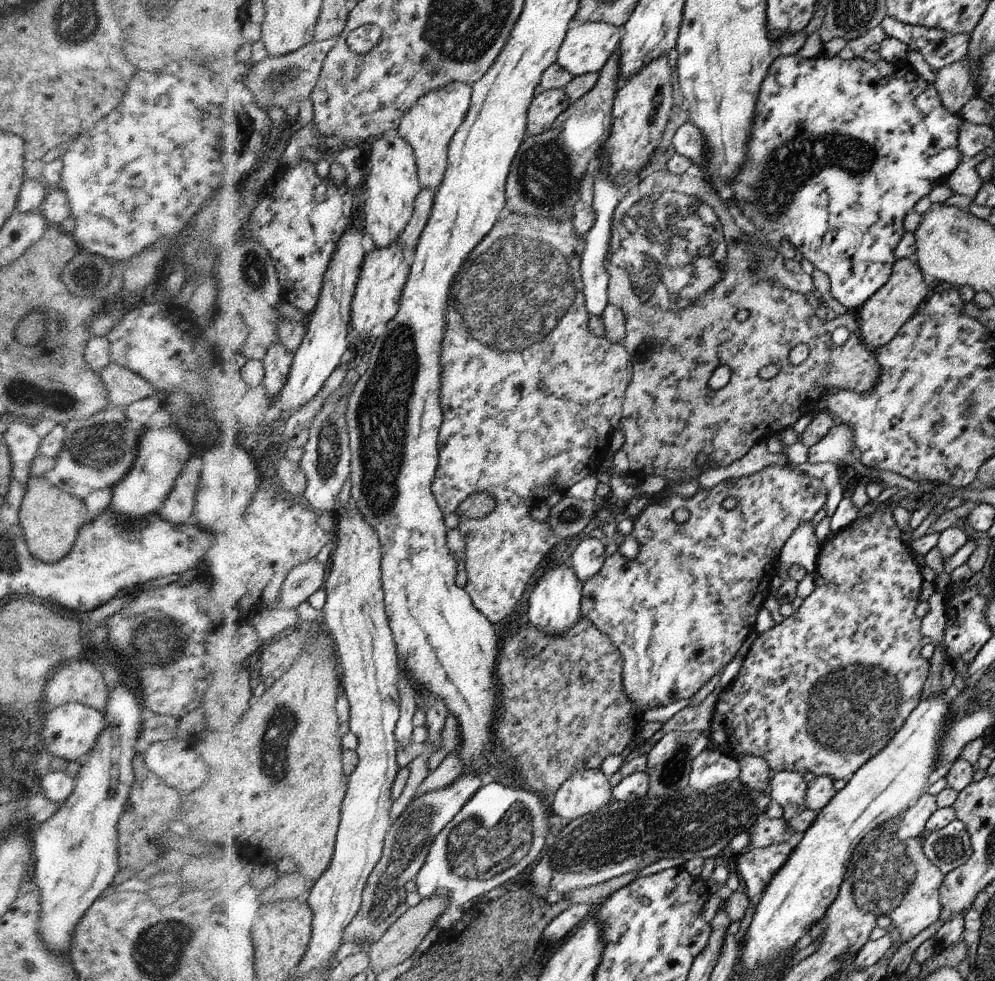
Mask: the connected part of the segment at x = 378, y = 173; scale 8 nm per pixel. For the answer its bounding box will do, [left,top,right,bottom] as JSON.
[361,129,423,249]

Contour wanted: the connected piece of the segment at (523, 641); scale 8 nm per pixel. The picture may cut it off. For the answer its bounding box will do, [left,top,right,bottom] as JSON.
[496,620,642,802]

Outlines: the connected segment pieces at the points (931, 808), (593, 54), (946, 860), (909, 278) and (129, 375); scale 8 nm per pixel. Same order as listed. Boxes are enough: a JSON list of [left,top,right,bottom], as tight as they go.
[[898,793,938,840],[558,22,624,77],[924,819,972,874],[856,258,928,350],[98,361,156,409]]

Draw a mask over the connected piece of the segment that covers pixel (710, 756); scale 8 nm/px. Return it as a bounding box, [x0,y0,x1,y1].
[689,748,741,792]

